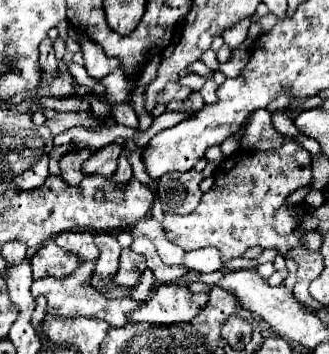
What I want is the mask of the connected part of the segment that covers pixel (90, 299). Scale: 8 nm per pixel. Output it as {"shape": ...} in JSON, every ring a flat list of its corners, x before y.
{"shape":[[87,260,79,266,79,270,75,274,71,274,69,278,65,280,53,280,53,278,41,278,41,280,33,280,33,286,31,286,31,292,33,296,47,296,47,312,49,314,55,314,55,316,63,316,63,318,79,318,79,316,85,316,85,318,101,318,105,320,107,324,111,326,127,326,131,322,131,314,135,310,139,310,143,306,143,302,137,302,137,300,131,300,131,298,121,298,121,302,111,302,109,298,105,298,101,292,89,292,91,288,89,286,83,286,83,284,73,284,75,282,85,282,91,274,93,274,93,268,95,268,95,262,93,260]]}

